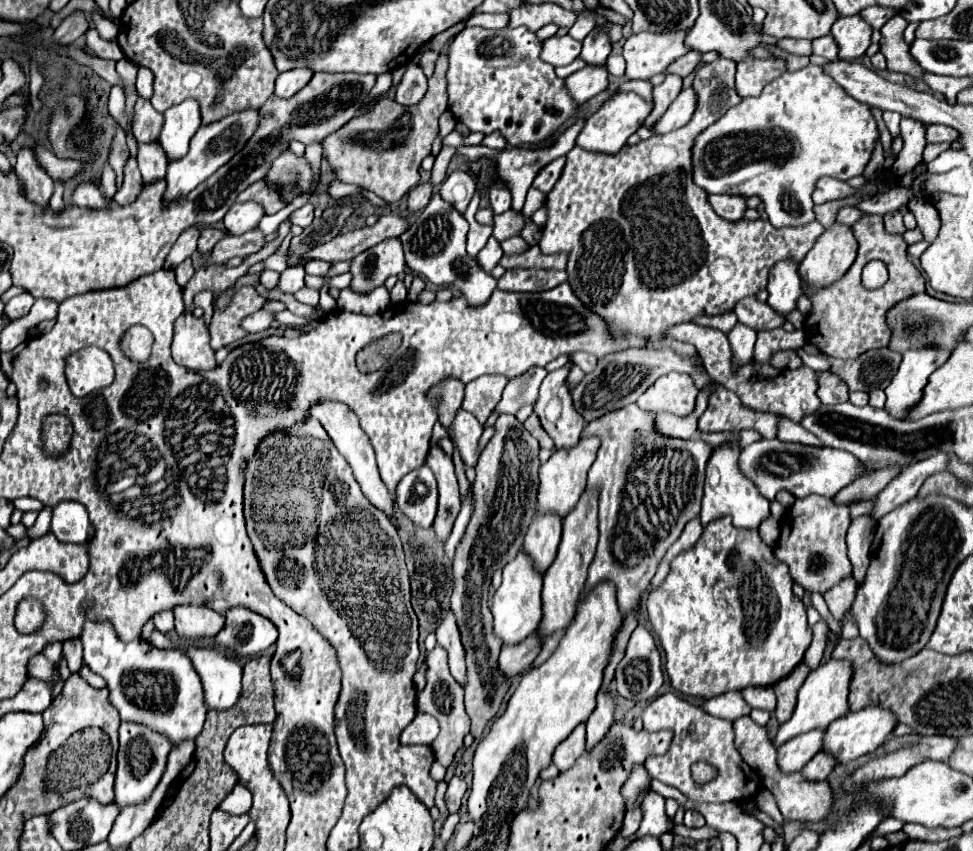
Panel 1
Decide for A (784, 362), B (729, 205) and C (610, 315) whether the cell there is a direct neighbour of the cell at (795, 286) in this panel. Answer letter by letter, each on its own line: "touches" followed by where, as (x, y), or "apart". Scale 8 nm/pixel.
A: apart
B: apart
C: touches (774, 266)

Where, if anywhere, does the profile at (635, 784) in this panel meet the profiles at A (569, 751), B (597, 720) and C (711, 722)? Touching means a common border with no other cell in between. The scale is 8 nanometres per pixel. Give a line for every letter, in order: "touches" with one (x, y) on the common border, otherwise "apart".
A: apart
B: apart
C: touches (647, 770)

